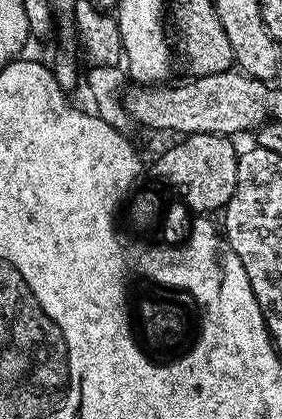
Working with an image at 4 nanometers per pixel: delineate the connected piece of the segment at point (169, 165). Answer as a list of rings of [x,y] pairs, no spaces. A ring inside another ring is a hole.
[[[192,134],[178,140],[158,160],[156,166],[176,186],[184,186],[187,206],[200,216],[225,209],[236,188],[239,151],[225,134]]]

